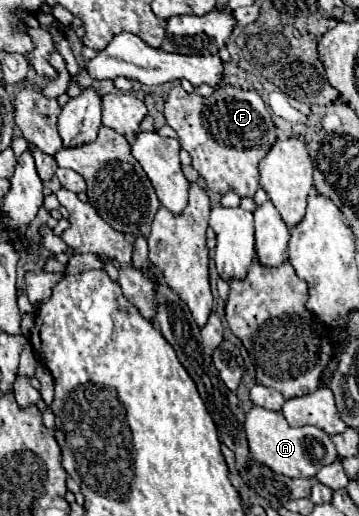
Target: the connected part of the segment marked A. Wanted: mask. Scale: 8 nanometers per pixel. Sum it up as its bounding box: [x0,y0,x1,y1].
[246,407,336,479]

